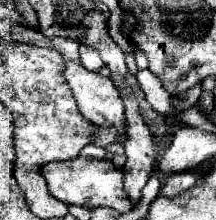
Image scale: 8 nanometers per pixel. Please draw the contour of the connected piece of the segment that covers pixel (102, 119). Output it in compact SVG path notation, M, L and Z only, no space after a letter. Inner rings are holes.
M66 62L66 70L64 70L64 78L68 82L68 86L72 88L72 94L78 102L78 108L82 112L82 116L86 120L90 120L94 126L98 128L114 128L118 142L122 144L126 140L126 116L124 116L124 102L116 90L116 86L112 84L110 78L104 78L100 74L88 72L82 64L76 62Z

